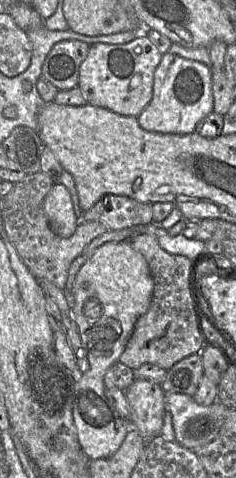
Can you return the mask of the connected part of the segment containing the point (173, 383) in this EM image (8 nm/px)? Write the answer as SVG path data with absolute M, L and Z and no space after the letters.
M200 353L192 354L174 364L166 373L161 386L164 392L194 396L204 375Z

